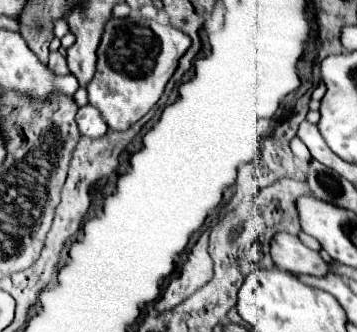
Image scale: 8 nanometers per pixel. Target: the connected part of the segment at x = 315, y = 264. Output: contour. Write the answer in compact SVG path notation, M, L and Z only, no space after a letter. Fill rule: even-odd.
M289 233L275 235L275 239L271 241L271 257L277 269L287 271L291 275L325 277L329 273L329 267L321 259L321 255L305 247L299 237Z

